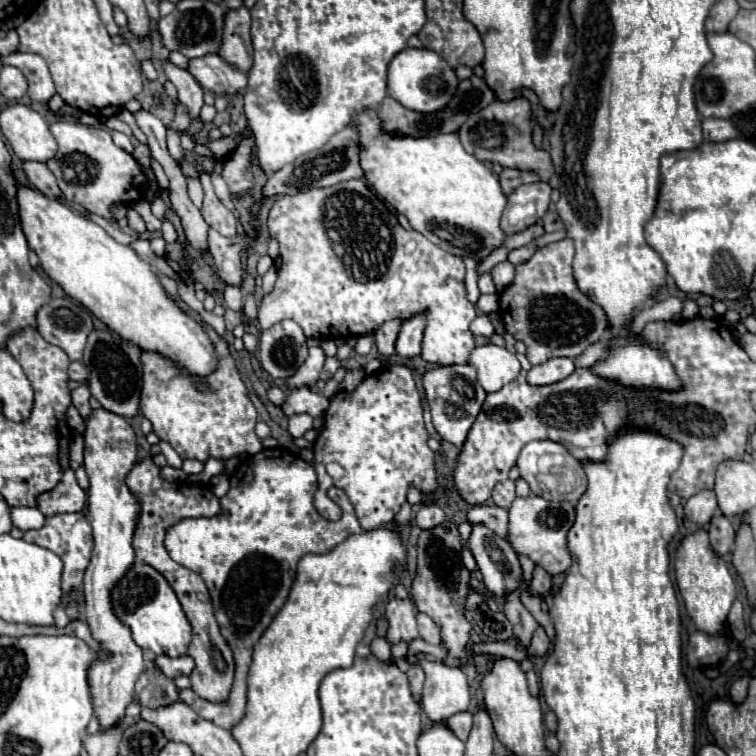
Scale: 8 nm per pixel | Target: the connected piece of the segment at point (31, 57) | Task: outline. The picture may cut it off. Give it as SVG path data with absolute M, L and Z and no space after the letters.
M14 52L6 58L2 58L4 64L12 64L20 68L28 80L28 96L38 102L48 102L54 96L54 82L50 78L50 70L46 66L46 60L38 54L26 54L26 52Z

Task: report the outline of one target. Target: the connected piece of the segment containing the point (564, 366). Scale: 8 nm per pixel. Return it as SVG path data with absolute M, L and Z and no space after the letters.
M550 358L544 364L532 366L528 370L528 382L534 386L546 386L564 380L576 370L574 358Z

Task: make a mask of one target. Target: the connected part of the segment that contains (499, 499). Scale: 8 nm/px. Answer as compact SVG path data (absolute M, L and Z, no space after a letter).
M504 480L504 482L498 482L492 490L492 500L496 506L500 508L510 508L510 504L514 502L516 498L516 492L514 492L514 482L512 480Z

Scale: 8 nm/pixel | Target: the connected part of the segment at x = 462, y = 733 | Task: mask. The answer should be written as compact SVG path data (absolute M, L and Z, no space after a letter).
M464 710L464 712L458 712L454 716L450 716L446 720L446 726L460 738L460 740L466 740L470 730L472 730L472 724L474 724L474 714Z

